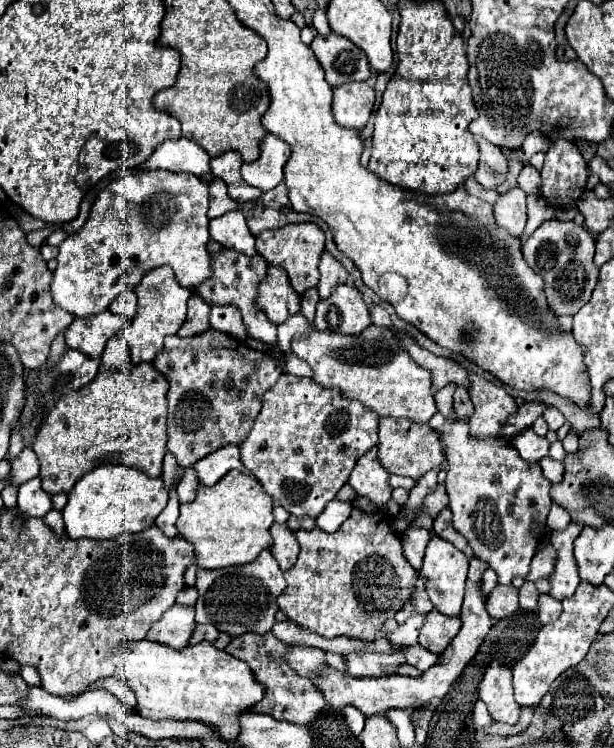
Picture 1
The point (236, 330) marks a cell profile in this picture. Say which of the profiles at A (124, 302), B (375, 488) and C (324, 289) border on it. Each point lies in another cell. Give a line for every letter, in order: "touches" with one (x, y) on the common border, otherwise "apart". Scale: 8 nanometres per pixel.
A: apart
B: apart
C: apart

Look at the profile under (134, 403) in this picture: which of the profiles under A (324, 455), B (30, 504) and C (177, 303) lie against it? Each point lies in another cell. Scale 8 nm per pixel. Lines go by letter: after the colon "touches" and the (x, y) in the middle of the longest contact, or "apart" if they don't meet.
A: apart
B: touches (42, 486)
C: touches (129, 352)

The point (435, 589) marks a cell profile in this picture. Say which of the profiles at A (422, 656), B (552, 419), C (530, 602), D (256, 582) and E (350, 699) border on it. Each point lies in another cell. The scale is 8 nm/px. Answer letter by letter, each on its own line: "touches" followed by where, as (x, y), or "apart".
A: apart
B: apart
C: apart
D: apart
E: touches (465, 585)

